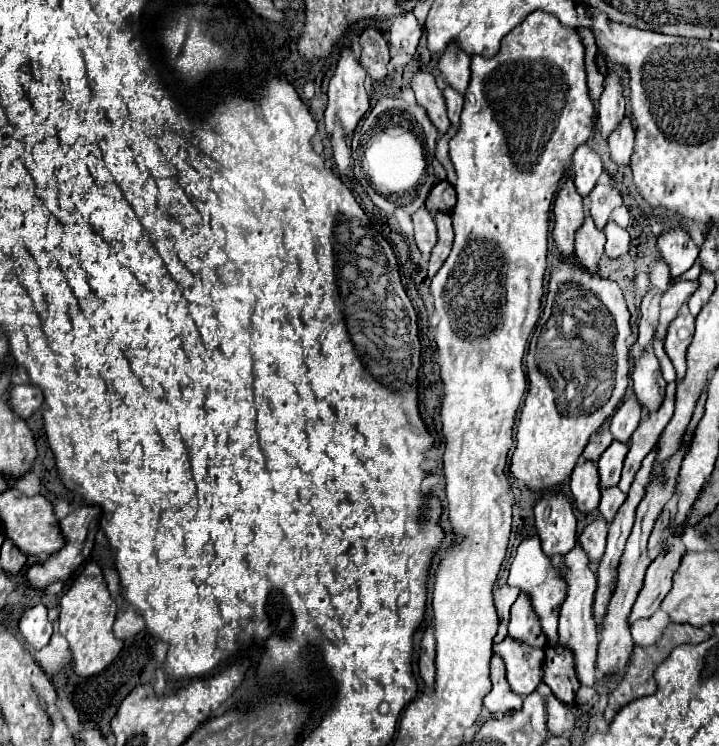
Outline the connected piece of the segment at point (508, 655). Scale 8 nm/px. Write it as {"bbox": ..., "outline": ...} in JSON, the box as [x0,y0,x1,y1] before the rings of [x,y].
{"bbox":[493,637,543,695],"outline":[[[505,637],[503,643],[493,645],[493,651],[505,661],[511,691],[529,695],[539,687],[543,681],[543,649],[527,647],[513,637]]]}

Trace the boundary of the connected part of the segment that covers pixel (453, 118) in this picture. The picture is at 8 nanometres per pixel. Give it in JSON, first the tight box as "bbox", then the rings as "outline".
{"bbox":[443,87,463,129],"outline":[[[445,87],[443,91],[445,101],[447,101],[447,113],[449,113],[449,121],[455,123],[455,129],[459,129],[459,113],[463,109],[463,95],[459,91],[455,91],[453,87]]]}

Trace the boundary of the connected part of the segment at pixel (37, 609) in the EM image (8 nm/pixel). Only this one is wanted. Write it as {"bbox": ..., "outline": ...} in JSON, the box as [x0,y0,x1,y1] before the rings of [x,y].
{"bbox":[19,605,53,649],"outline":[[[45,605],[29,607],[19,619],[19,629],[33,649],[43,649],[53,635],[53,625],[47,619]]]}

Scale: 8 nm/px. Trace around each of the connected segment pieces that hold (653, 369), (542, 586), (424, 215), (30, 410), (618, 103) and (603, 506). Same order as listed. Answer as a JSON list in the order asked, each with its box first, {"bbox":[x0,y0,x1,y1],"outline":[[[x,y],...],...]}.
[{"bbox":[633,347,665,415],"outline":[[[645,347],[633,361],[633,385],[635,395],[643,405],[643,415],[655,411],[665,395],[665,379],[661,377],[659,361],[653,353],[653,347]]]},{"bbox":[509,535,567,643],"outline":[[[539,535],[527,537],[517,547],[517,553],[515,553],[511,569],[509,569],[509,585],[519,587],[527,595],[531,595],[533,607],[535,607],[535,611],[541,619],[541,627],[547,635],[547,643],[557,643],[557,621],[559,621],[559,609],[567,597],[567,583],[561,579],[557,567],[553,565],[553,559],[543,553]]]},{"bbox":[413,207,437,253],"outline":[[[421,207],[413,213],[413,225],[415,225],[415,241],[421,253],[431,253],[431,249],[437,243],[437,227],[433,213]]]},{"bbox":[9,385,43,419],"outline":[[[17,385],[9,395],[9,405],[15,413],[27,419],[43,405],[43,391],[33,385]]]},{"bbox":[599,73,625,139],"outline":[[[609,73],[605,77],[605,89],[599,97],[599,129],[605,139],[611,135],[611,131],[623,117],[625,117],[625,97],[621,89],[621,77]]]},{"bbox":[599,487,627,523],"outline":[[[605,487],[601,491],[601,503],[599,503],[599,511],[601,515],[611,523],[611,519],[615,517],[615,511],[623,505],[623,501],[627,499],[627,495],[619,489],[619,487]]]}]

